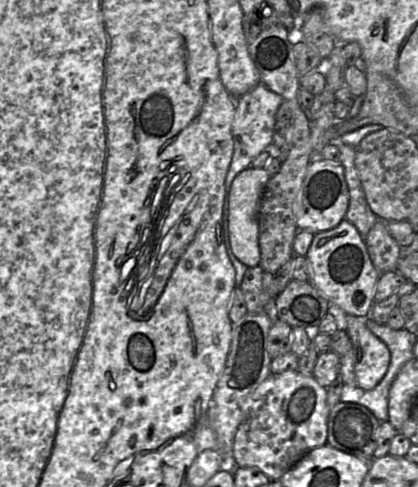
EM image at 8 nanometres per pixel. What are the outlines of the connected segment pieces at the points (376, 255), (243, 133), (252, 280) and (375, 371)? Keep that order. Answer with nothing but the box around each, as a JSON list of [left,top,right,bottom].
[[364,220,402,273],[225,83,283,195],[239,266,278,321],[347,314,391,388]]

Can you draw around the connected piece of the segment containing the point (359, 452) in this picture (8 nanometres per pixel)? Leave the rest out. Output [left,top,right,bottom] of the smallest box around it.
[327,401,380,462]

